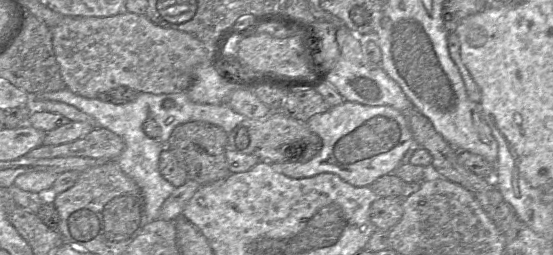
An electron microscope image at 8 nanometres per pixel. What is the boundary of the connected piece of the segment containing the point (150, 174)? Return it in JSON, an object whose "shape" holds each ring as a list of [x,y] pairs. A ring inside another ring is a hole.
{"shape":[[[67,87],[58,91],[44,93],[28,93],[26,105],[31,113],[42,111],[40,99],[64,102],[73,105],[79,110],[93,116],[98,127],[104,127],[119,135],[125,143],[122,153],[116,158],[123,172],[140,187],[146,201],[146,215],[148,222],[159,219],[160,210],[164,201],[175,190],[175,186],[167,181],[159,171],[159,158],[162,150],[174,130],[183,123],[204,121],[221,127],[230,133],[240,122],[246,119],[242,114],[232,110],[227,104],[199,104],[190,100],[186,91],[153,94],[139,92],[137,98],[131,102],[115,104],[99,98],[86,98],[73,93]],[[147,119],[153,119],[159,126],[158,137],[146,135],[143,124]]]}

